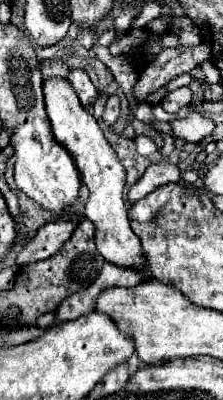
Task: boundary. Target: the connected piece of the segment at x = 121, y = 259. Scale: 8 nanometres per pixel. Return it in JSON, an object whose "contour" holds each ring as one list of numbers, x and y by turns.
{"contour":[[50,78,44,82,44,96,46,96,46,112,52,124,52,132,60,144,68,150,72,160,76,160,76,166,80,168,82,182,90,190,90,198,86,202,84,216,94,222,96,226,96,248,98,252,116,266,124,268,144,268,144,256,140,238,132,232,128,222,128,212,124,204,124,182,126,182,126,170,116,158,116,152,108,144,104,132,100,130,100,124,94,120,92,114,88,114,72,86,64,78]]}

